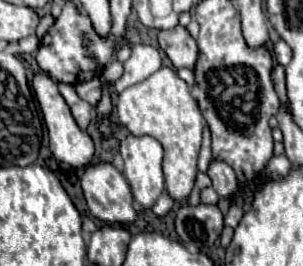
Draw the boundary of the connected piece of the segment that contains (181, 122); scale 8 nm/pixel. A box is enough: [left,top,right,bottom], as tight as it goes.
[116,66,204,202]

